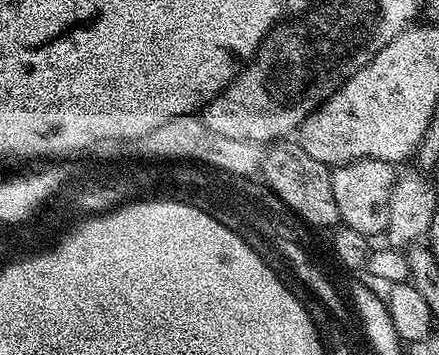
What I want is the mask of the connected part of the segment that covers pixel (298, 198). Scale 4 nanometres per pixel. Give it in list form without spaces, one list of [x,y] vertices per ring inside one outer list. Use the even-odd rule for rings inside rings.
[[[284,140],[279,145],[269,145],[264,166],[271,190],[301,223],[309,222],[312,226],[332,226],[340,222],[338,204],[334,202],[332,170],[325,163],[314,160],[310,152],[302,149],[299,141]],[[277,146],[280,146],[280,150]]]

